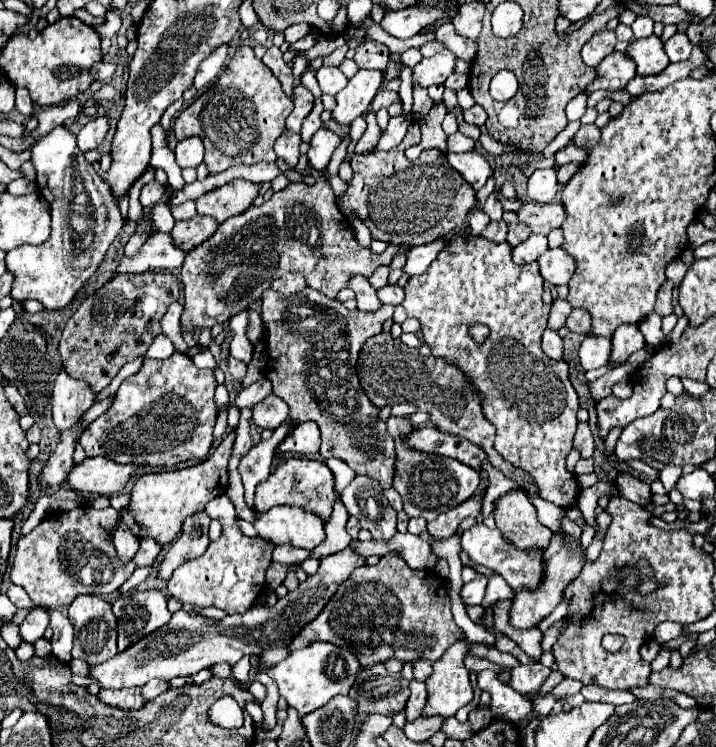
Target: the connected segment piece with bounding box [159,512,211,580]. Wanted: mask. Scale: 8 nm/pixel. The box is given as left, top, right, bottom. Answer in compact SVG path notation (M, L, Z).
M197 512L185 520L181 536L177 538L177 542L171 544L169 552L165 554L165 560L163 560L161 570L159 570L161 580L169 580L171 572L179 564L183 564L185 560L197 558L207 550L207 546L209 546L209 536L207 536L209 522L211 522L211 518L205 512Z

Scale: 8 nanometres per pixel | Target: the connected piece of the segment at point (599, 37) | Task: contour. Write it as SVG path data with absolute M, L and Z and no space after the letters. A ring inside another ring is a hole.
M601 30L597 32L581 50L581 56L583 56L583 62L587 66L597 66L607 54L613 52L615 48L615 32L611 30Z

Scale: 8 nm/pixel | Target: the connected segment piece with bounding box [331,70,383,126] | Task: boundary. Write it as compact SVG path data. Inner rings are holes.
M359 70L347 82L347 86L335 96L337 106L331 112L333 120L341 126L351 124L357 116L361 116L369 108L369 104L371 104L373 96L377 94L381 82L383 82L381 72L377 72L377 70Z

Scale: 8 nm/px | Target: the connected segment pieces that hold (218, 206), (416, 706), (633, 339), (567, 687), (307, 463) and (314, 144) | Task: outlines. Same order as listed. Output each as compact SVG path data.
M233 180L225 186L219 186L195 200L197 214L207 214L217 222L223 222L231 216L243 214L259 194L259 184L249 180Z
M413 680L409 688L411 688L411 698L409 698L407 708L405 708L407 722L409 722L409 720L417 720L417 718L421 718L421 712L423 712L425 702L427 702L427 690L425 690L425 684L423 684L423 682Z
M637 324L619 326L611 336L611 360L609 360L609 366L625 364L627 358L633 352L641 350L641 348L645 348L645 338L639 332Z
M563 680L561 684L557 684L553 690L551 690L551 696L555 698L555 706L553 706L553 712L561 712L561 698L565 696L573 696L581 690L581 684L577 680Z
M291 458L285 464L281 464L265 482L259 484L255 490L255 512L267 512L273 506L301 506L307 510L313 510L323 520L331 516L333 502L339 500L339 496L333 490L333 474L323 462L315 460L303 460L303 458Z
M321 128L319 132L315 132L315 136L311 138L309 142L309 150L307 150L307 158L309 158L309 164L315 168L315 170L323 170L329 160L331 160L331 154L333 150L339 146L339 136L333 134L331 130L325 130Z

